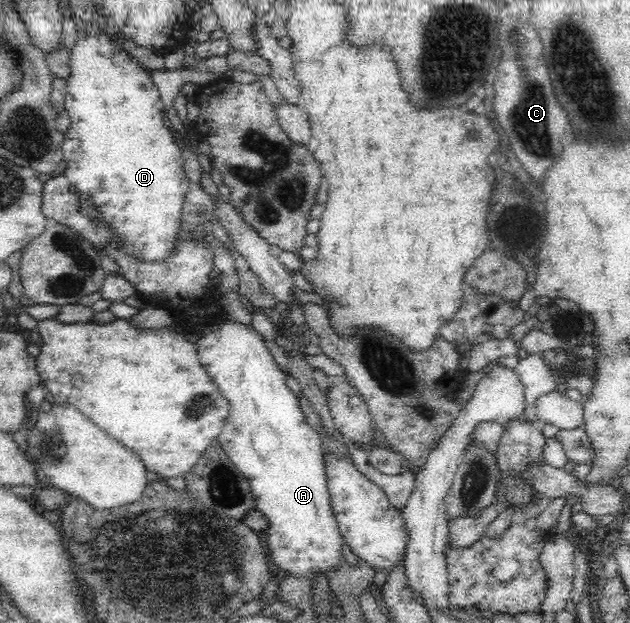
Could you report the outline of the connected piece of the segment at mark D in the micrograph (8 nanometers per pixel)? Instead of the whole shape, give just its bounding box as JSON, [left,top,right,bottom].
[41,26,191,263]

